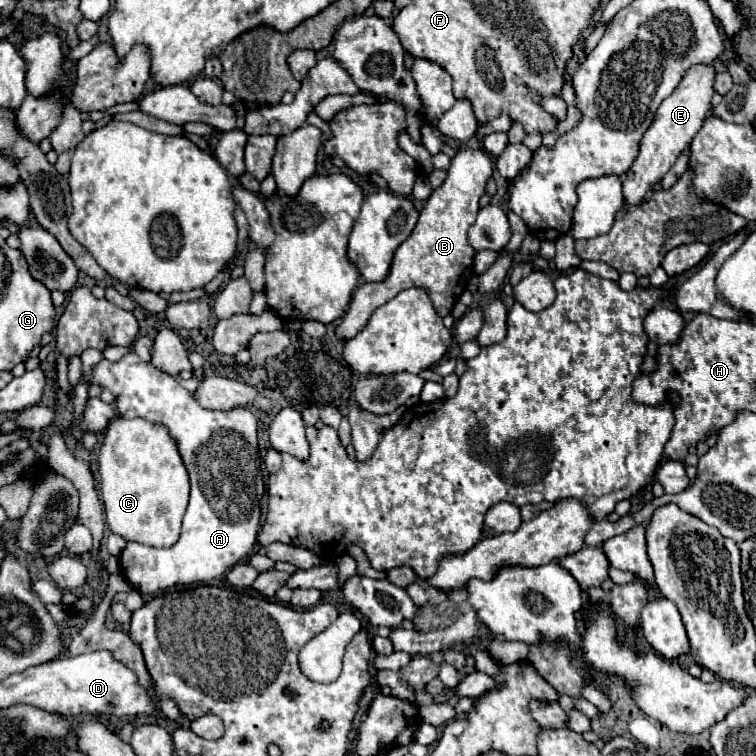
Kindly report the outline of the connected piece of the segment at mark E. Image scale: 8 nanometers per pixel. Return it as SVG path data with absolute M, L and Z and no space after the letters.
M693 65L683 81L677 85L677 89L659 105L659 109L653 115L653 123L645 131L641 143L639 143L639 155L629 167L625 175L621 175L623 183L623 199L625 209L627 207L639 207L647 195L647 191L657 185L665 173L673 167L677 157L689 147L693 135L701 129L703 119L709 115L711 109L711 97L713 97L713 79L715 69L713 65Z

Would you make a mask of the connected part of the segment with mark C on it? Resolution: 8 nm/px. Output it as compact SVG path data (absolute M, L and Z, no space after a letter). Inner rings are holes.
M117 417L105 429L99 451L101 501L107 525L125 541L151 547L171 547L181 533L189 499L189 473L169 429L147 419Z

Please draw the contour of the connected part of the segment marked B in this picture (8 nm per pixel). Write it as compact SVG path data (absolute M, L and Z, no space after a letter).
M491 133L481 139L483 147L467 147L457 151L447 171L445 183L431 193L425 207L419 213L417 225L407 241L403 241L393 257L391 273L381 283L365 283L361 285L353 301L337 325L337 337L347 341L355 337L369 321L373 311L387 301L391 301L399 291L409 287L421 287L429 293L429 299L439 317L451 313L455 299L455 279L457 279L457 297L467 289L473 277L473 247L467 241L467 229L473 225L473 219L479 211L479 199L485 193L485 185L493 175L491 155L499 155L507 145L507 133Z

